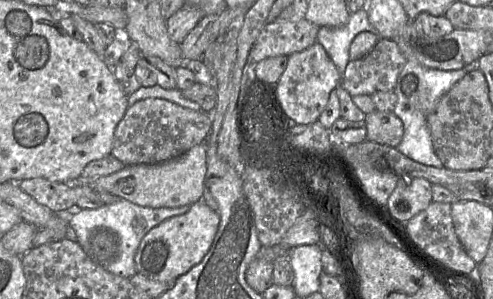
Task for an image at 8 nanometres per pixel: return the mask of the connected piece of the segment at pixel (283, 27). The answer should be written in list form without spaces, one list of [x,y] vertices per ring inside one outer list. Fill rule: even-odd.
[[[306,19],[298,21],[275,20],[260,32],[251,52],[252,62],[269,57],[289,56],[303,51],[316,42],[317,25]]]

